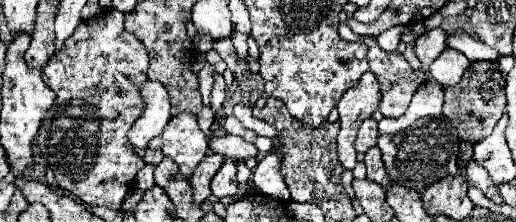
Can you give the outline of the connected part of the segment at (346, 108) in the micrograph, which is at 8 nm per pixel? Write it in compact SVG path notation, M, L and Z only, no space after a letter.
M365 72L359 84L349 88L337 102L341 122L337 148L339 148L339 160L347 170L353 170L357 164L357 152L355 152L357 130L363 120L373 116L373 112L379 108L379 102L381 102L381 90L377 78L371 72Z

